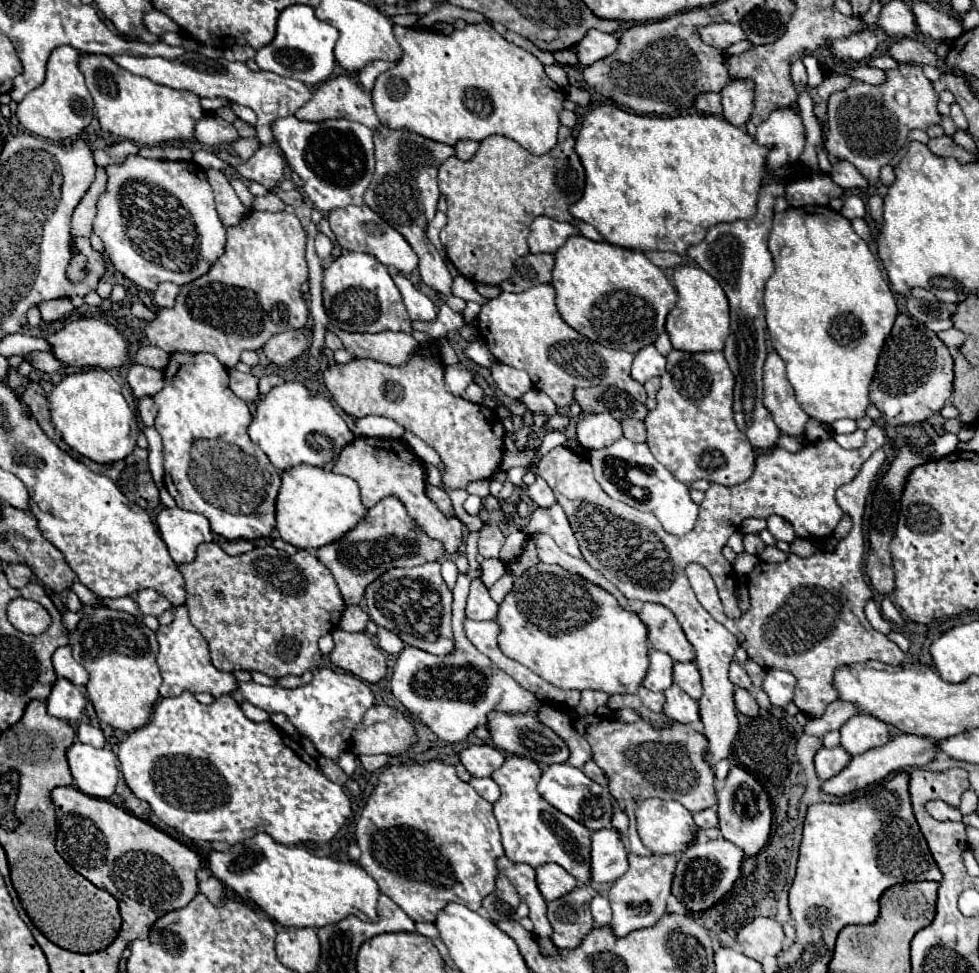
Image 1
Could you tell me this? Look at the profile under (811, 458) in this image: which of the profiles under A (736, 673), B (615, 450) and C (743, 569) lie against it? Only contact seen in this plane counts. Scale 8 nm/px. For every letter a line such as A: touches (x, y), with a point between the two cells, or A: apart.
A: touches (728, 675)
B: touches (638, 508)
C: touches (735, 573)

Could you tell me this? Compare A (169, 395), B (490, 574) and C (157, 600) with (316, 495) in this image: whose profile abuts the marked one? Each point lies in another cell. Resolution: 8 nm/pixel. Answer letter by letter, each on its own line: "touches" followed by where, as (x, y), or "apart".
A: touches (276, 501)
B: apart
C: apart

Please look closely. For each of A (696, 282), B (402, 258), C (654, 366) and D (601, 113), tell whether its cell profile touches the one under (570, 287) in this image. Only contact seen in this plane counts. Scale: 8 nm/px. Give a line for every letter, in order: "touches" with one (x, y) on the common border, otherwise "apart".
A: touches (674, 303)
B: apart
C: touches (644, 347)
D: touches (623, 246)

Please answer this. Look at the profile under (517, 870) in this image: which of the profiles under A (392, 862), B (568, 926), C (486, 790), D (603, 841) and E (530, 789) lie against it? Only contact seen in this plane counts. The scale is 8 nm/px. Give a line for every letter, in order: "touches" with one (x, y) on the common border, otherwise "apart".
A: touches (496, 865)
B: touches (552, 927)
C: apart
D: apart
E: touches (518, 861)

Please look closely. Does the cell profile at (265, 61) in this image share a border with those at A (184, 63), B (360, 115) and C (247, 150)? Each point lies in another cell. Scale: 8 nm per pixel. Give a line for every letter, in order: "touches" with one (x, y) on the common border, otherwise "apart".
A: touches (287, 76)
B: touches (321, 83)
C: apart

